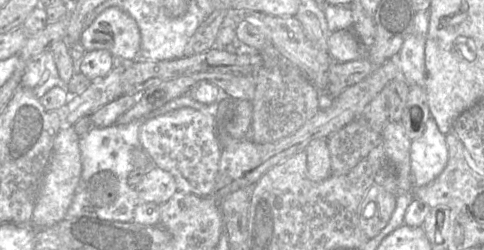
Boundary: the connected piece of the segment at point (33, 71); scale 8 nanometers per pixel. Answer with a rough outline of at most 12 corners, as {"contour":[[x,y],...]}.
{"contour":[[51,51],[28,63],[21,86],[38,99],[61,78]]}

